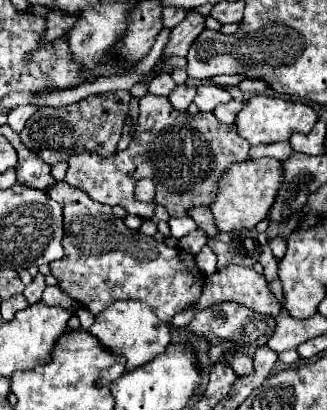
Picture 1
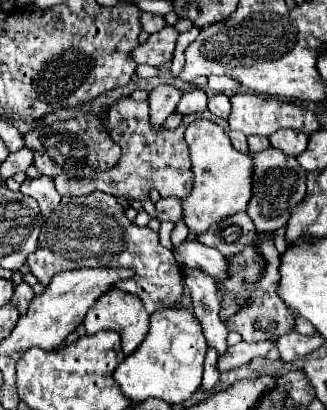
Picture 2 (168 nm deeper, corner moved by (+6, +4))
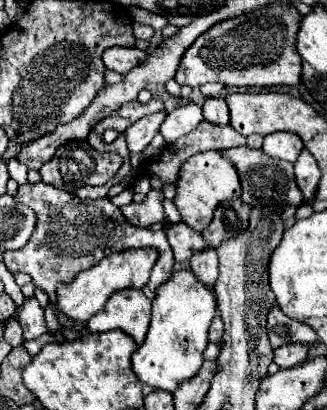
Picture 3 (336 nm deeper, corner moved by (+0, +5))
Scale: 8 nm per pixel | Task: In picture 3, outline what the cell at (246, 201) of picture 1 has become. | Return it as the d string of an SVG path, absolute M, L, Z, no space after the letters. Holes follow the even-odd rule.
M212 149L212 151L196 153L188 161L184 161L178 183L176 183L174 203L184 223L200 233L204 225L212 221L212 213L216 205L220 205L220 201L230 201L232 197L240 197L240 195L242 195L242 185L240 185L240 175L236 173L236 167L232 165L232 161L224 157L222 151Z

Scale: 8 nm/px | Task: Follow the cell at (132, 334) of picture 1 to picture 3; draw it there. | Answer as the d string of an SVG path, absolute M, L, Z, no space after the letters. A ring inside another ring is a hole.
M124 289L114 293L104 309L88 321L88 329L92 333L104 333L112 329L120 329L128 333L136 345L140 345L148 333L150 325L150 301L138 289Z

